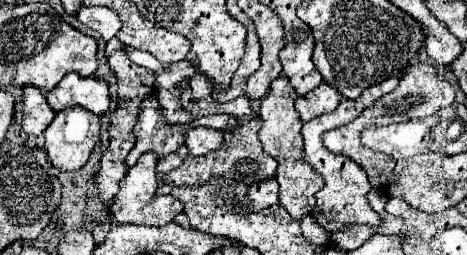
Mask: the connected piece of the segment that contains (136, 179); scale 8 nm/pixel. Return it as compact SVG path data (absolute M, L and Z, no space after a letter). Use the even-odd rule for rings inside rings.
M145 152L137 164L129 170L127 178L119 184L119 194L115 196L113 204L111 204L111 218L113 222L119 224L153 224L153 226L161 226L161 224L169 224L177 214L183 212L183 204L173 198L171 194L167 196L155 196L155 190L159 186L157 182L157 156L153 152Z

